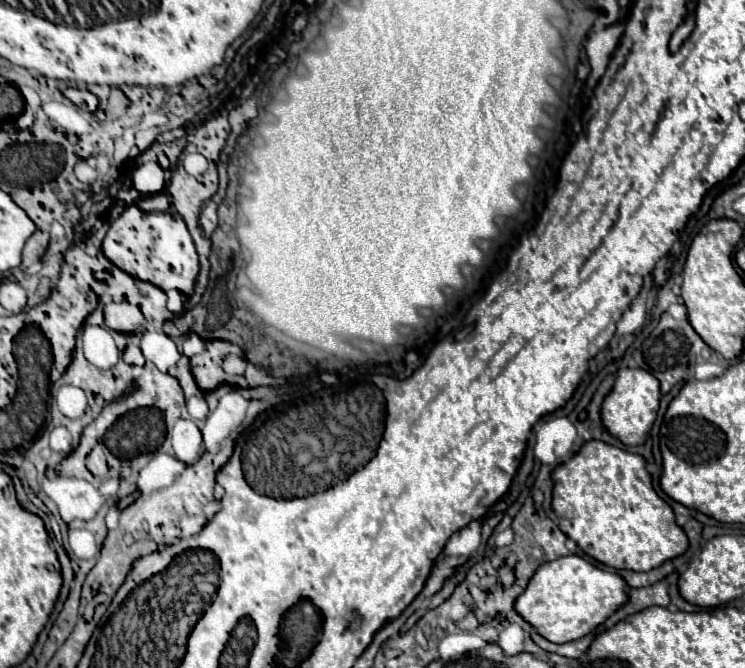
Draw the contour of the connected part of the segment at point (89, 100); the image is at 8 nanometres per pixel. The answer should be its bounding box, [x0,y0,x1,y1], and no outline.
[61,87,97,111]

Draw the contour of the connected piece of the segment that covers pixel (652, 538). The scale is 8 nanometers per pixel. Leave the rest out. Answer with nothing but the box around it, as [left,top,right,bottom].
[553,441,689,571]

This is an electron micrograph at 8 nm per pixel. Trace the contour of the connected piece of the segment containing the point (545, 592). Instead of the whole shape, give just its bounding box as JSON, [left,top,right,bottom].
[515,555,629,643]

